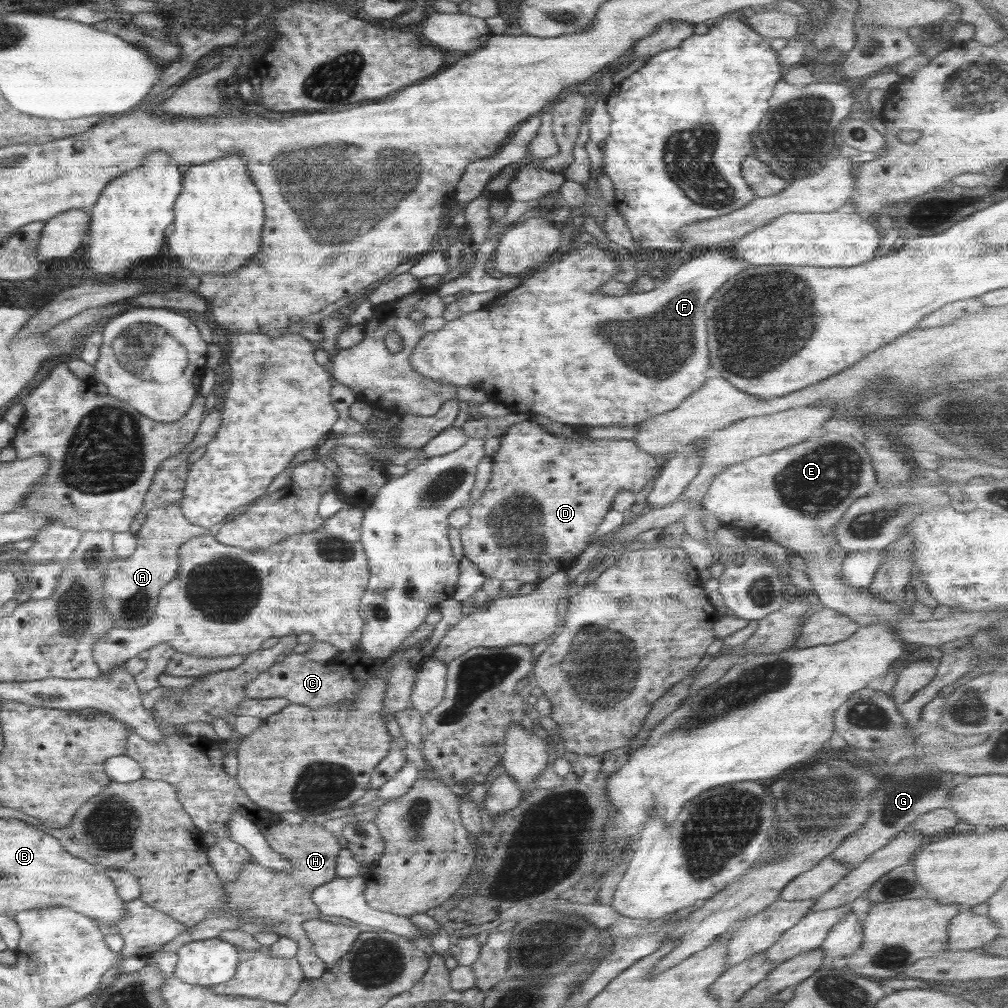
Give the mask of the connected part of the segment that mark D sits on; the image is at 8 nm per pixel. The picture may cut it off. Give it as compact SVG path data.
M526 420L512 425L500 439L500 448L496 454L491 456L492 474L487 482L488 486L484 490L482 498L478 498L468 509L470 522L463 526L460 530L461 543L465 557L472 561L486 576L498 580L518 580L521 584L540 584L542 580L552 576L554 572L566 571L574 564L576 557L588 545L592 544L592 536L598 525L602 522L604 516L613 505L613 500L620 490L630 490L632 494L638 494L647 484L647 481L655 477L660 469L661 460L649 455L647 452L639 449L639 446L628 439L610 439L602 437L600 439L590 438L560 438L548 431L545 431L537 422Z

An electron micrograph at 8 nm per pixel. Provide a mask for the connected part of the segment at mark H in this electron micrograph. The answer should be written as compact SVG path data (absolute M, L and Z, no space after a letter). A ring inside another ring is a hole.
M281 820L272 821L270 826L260 828L265 841L274 852L285 856L292 864L291 873L277 873L271 868L263 867L255 860L240 867L237 877L231 881L222 881L221 885L228 895L228 902L214 915L228 914L233 908L245 906L241 912L248 920L260 918L265 924L273 924L271 930L277 935L286 936L298 943L296 960L303 975L316 978L326 972L327 968L316 956L315 948L303 929L303 922L320 918L318 907L311 899L313 890L321 884L337 877L336 861L342 850L338 840L318 824L308 824L305 820L300 825L287 824Z

